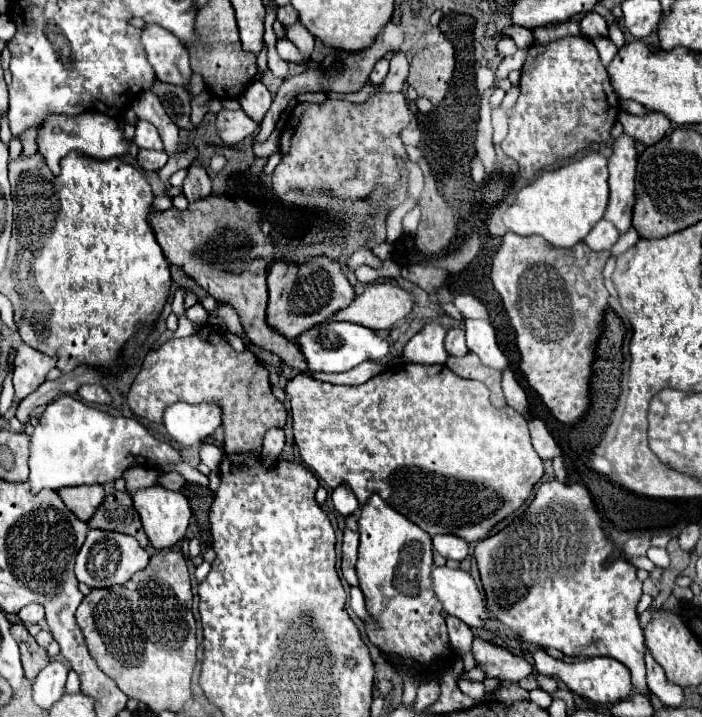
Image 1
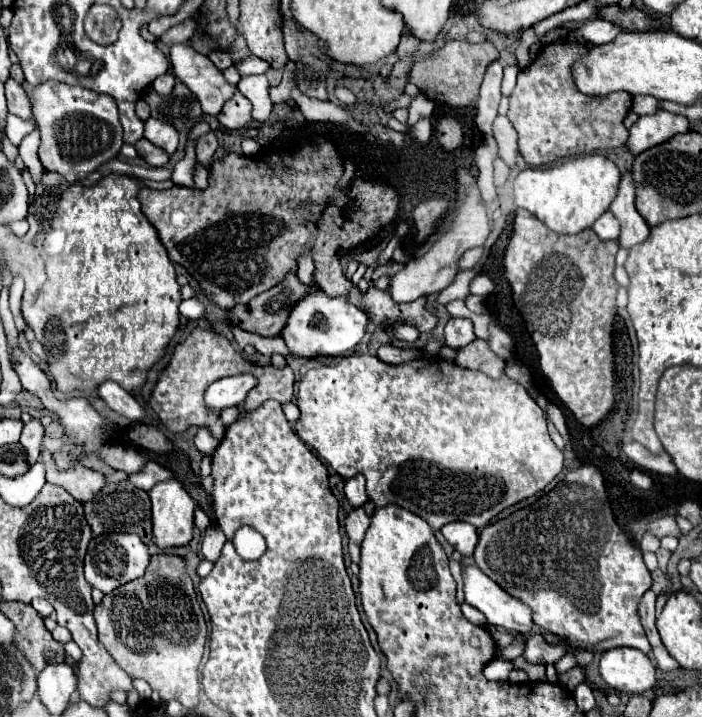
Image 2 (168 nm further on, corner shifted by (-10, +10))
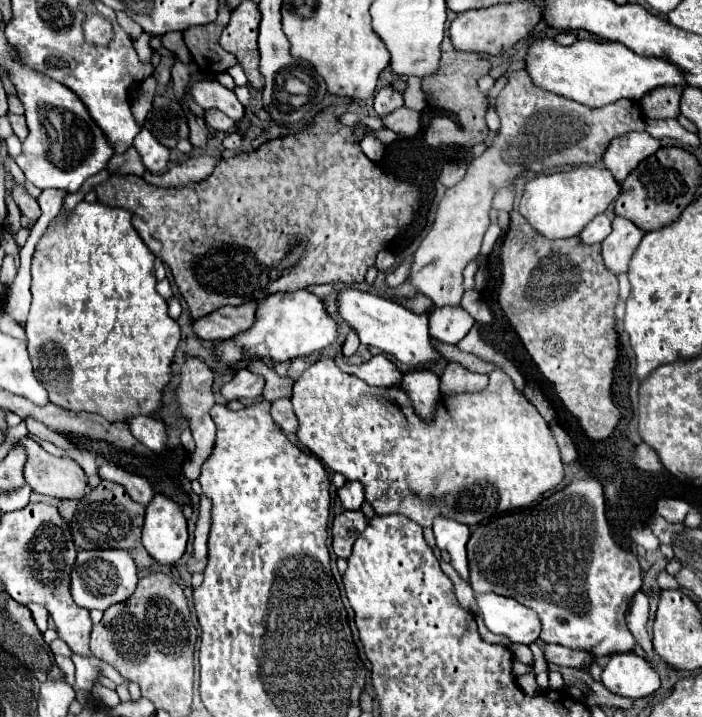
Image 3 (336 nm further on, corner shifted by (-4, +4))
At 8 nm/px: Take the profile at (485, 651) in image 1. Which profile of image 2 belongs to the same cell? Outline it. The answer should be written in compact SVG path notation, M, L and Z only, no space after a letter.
M534 634L526 640L526 648L524 648L524 658L530 664L554 664L558 662L562 656L566 654L566 650L562 646L550 646L546 644L546 640L540 634Z

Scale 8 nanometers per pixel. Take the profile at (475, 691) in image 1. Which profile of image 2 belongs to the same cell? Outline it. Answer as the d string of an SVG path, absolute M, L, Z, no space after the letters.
M494 658L492 662L488 662L482 670L482 674L490 680L490 682L500 682L500 680L506 680L508 674L512 670L512 664L508 660L500 660L500 658Z

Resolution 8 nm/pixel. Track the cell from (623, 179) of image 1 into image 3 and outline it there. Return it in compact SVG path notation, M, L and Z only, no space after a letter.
M616 216L612 222L610 236L602 242L602 258L604 258L606 268L610 272L614 272L616 276L626 274L630 258L632 258L634 250L638 248L642 236L644 236L644 232L640 228L636 228L626 218Z

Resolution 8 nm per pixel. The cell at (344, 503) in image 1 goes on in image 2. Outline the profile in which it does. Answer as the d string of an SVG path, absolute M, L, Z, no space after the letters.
M358 474L354 478L348 478L346 484L344 484L344 494L354 508L362 506L368 500L368 494L366 494L366 488L364 488L364 476Z

